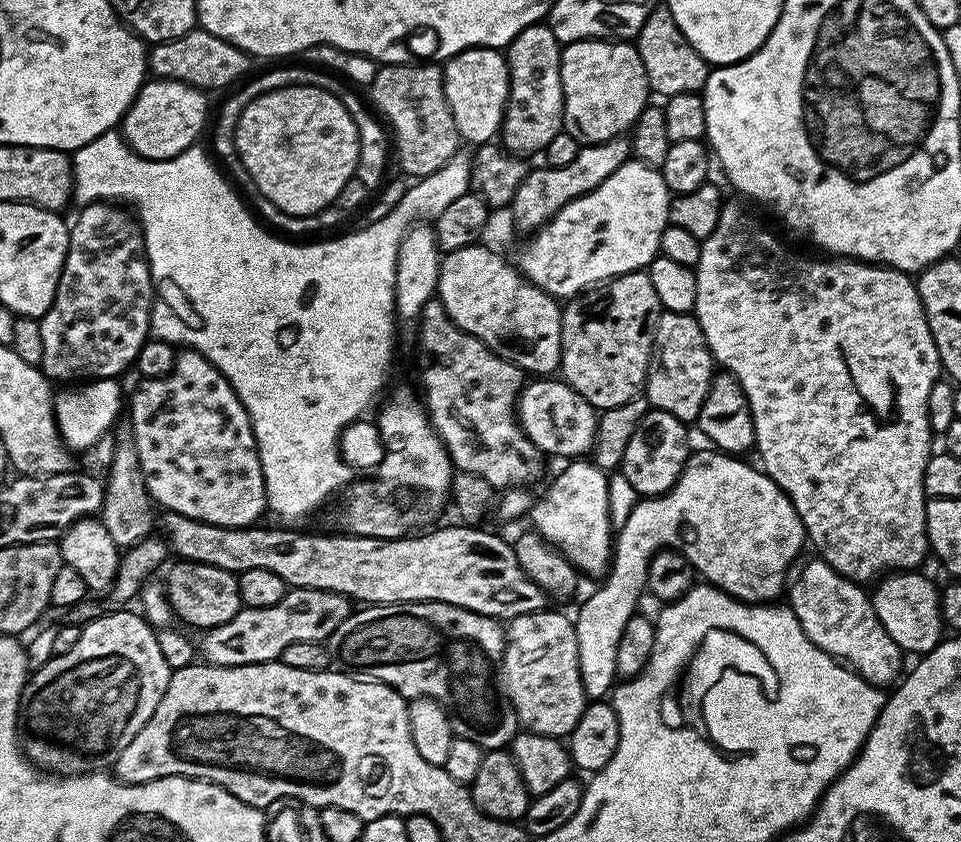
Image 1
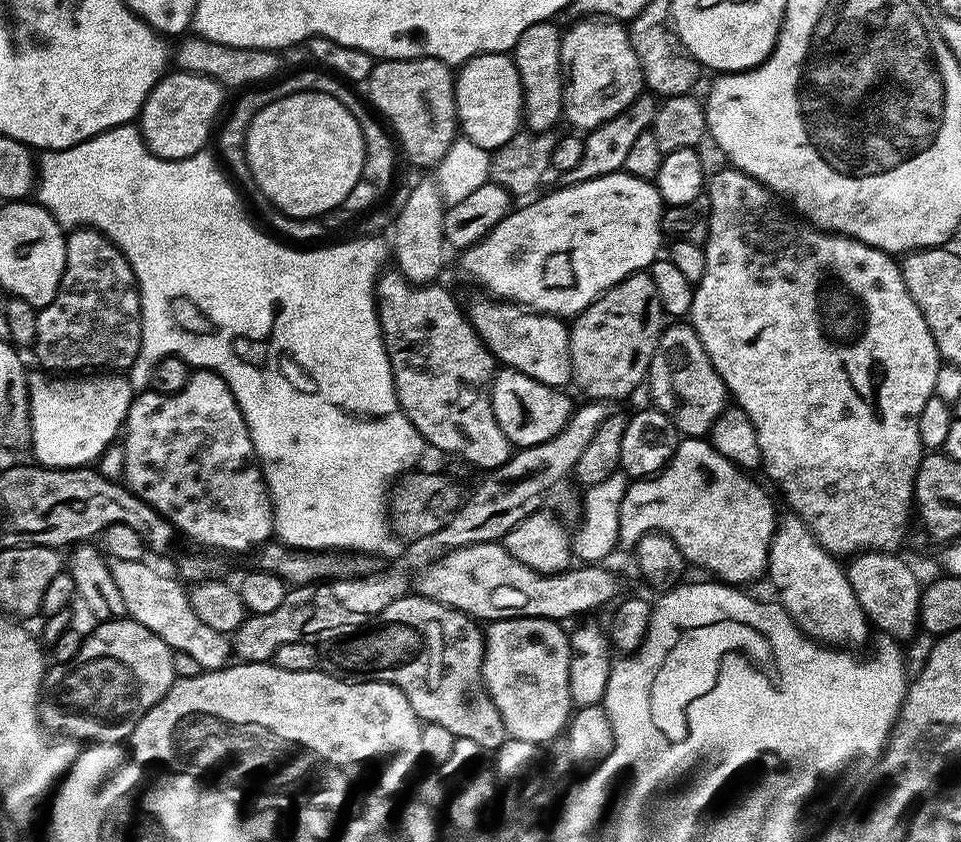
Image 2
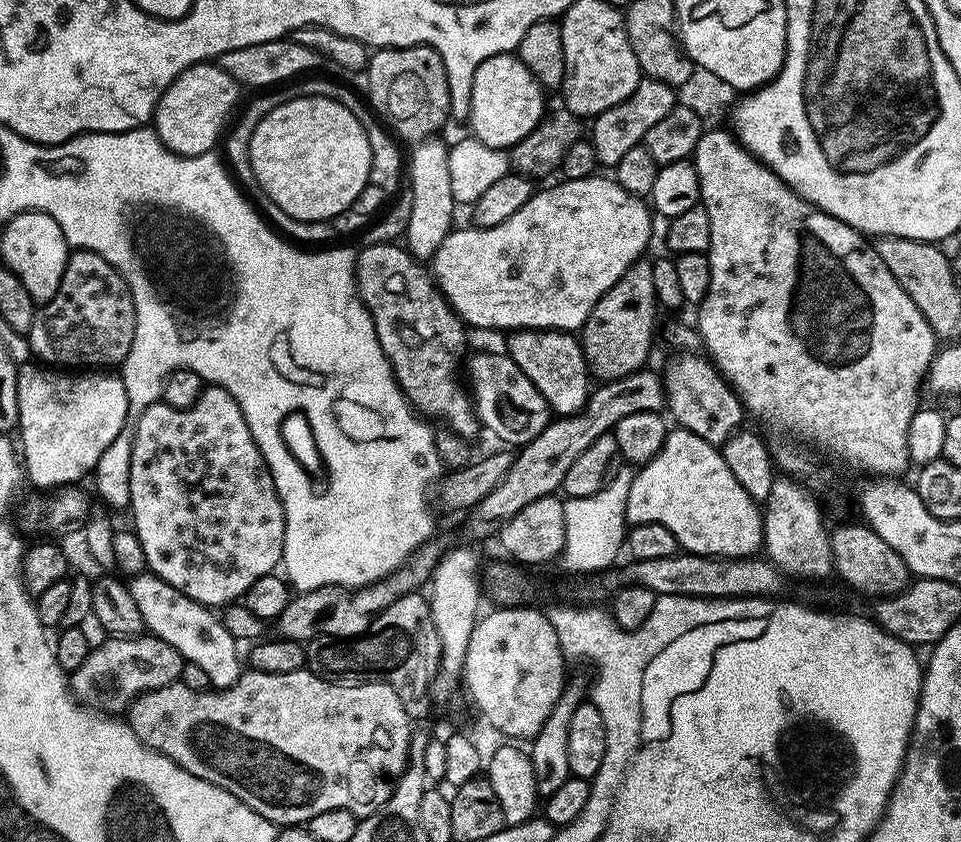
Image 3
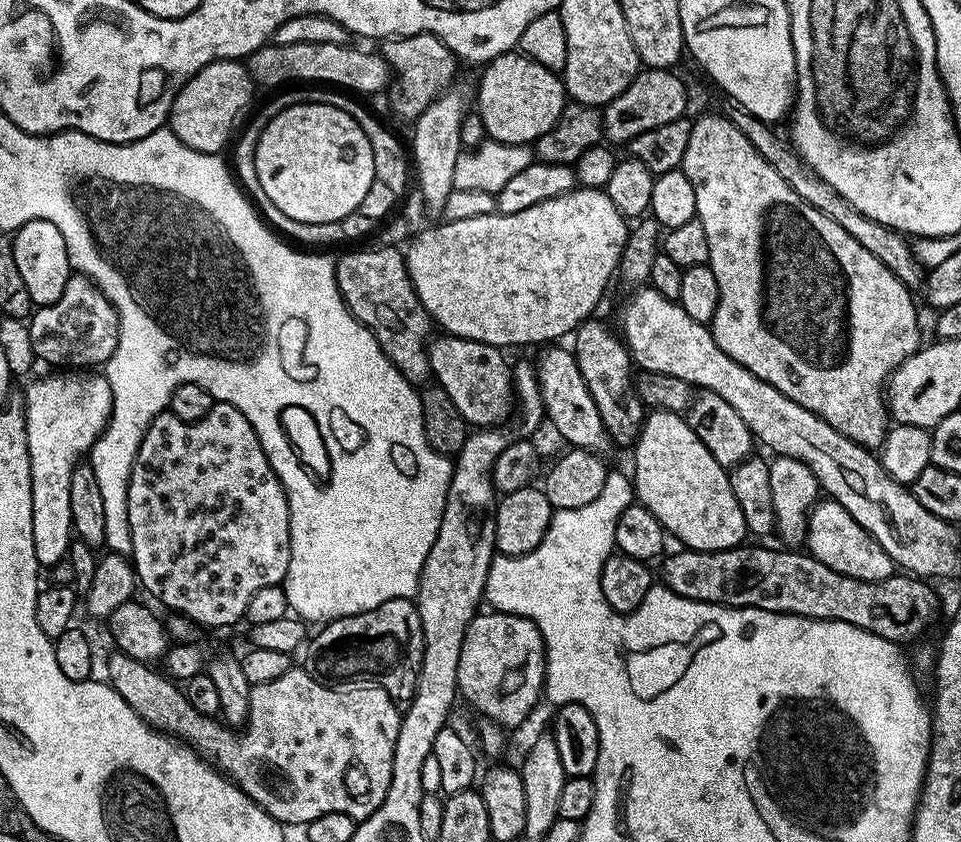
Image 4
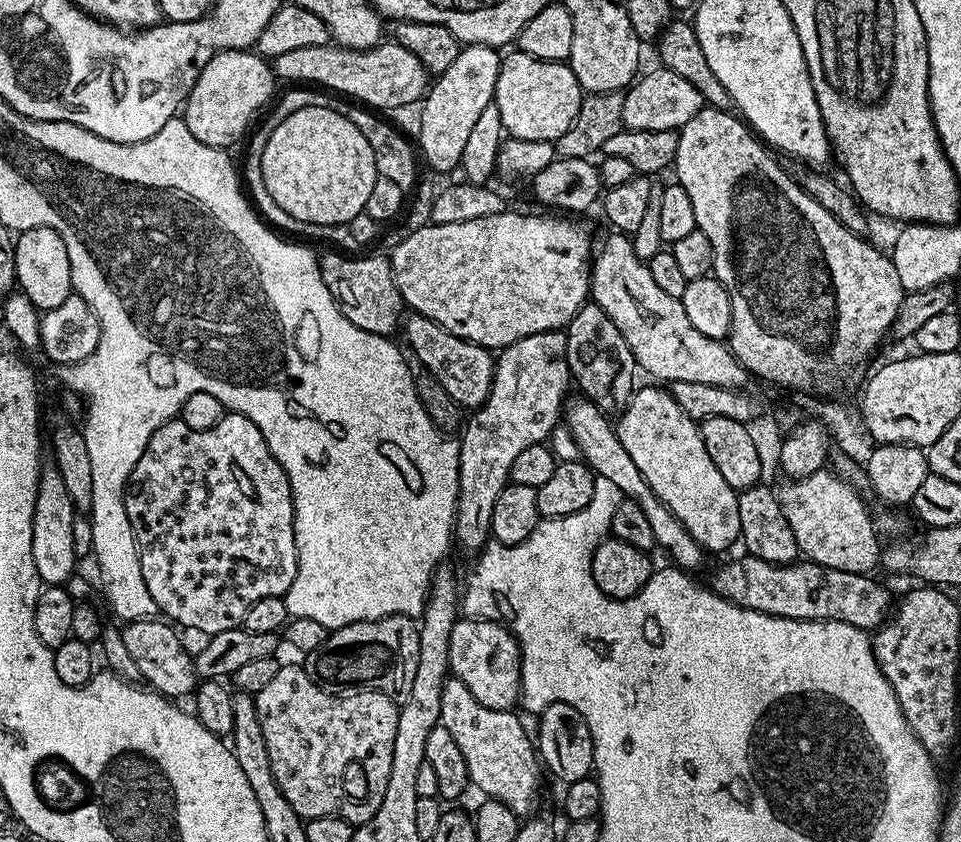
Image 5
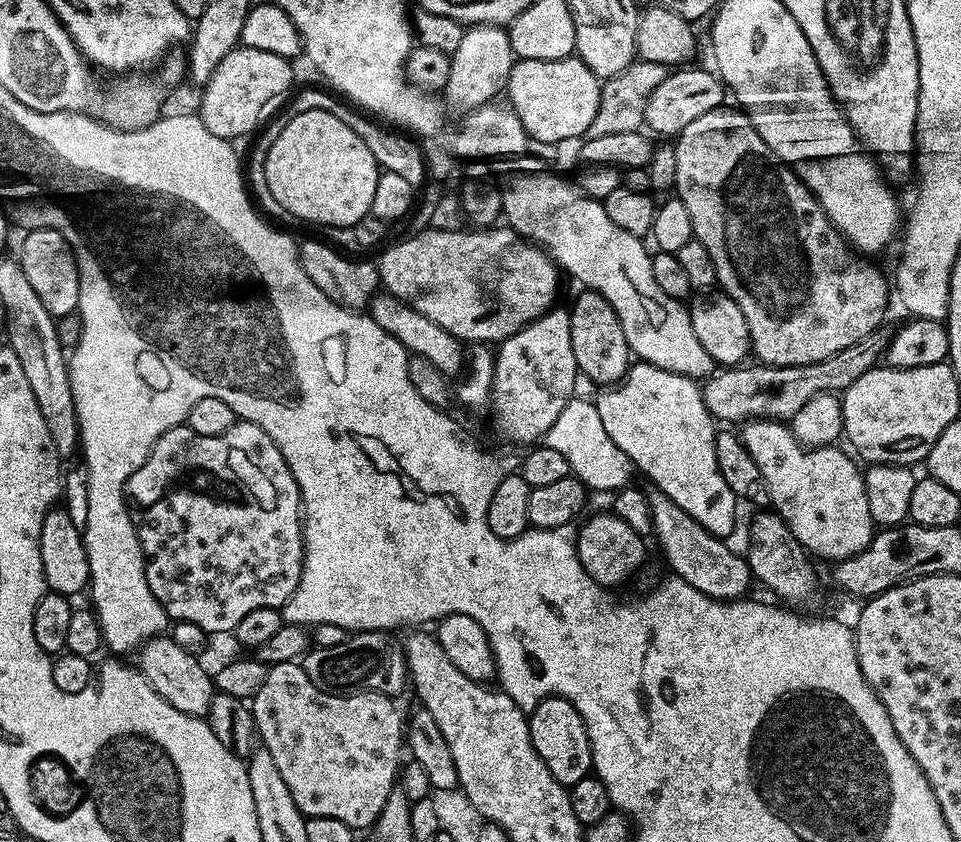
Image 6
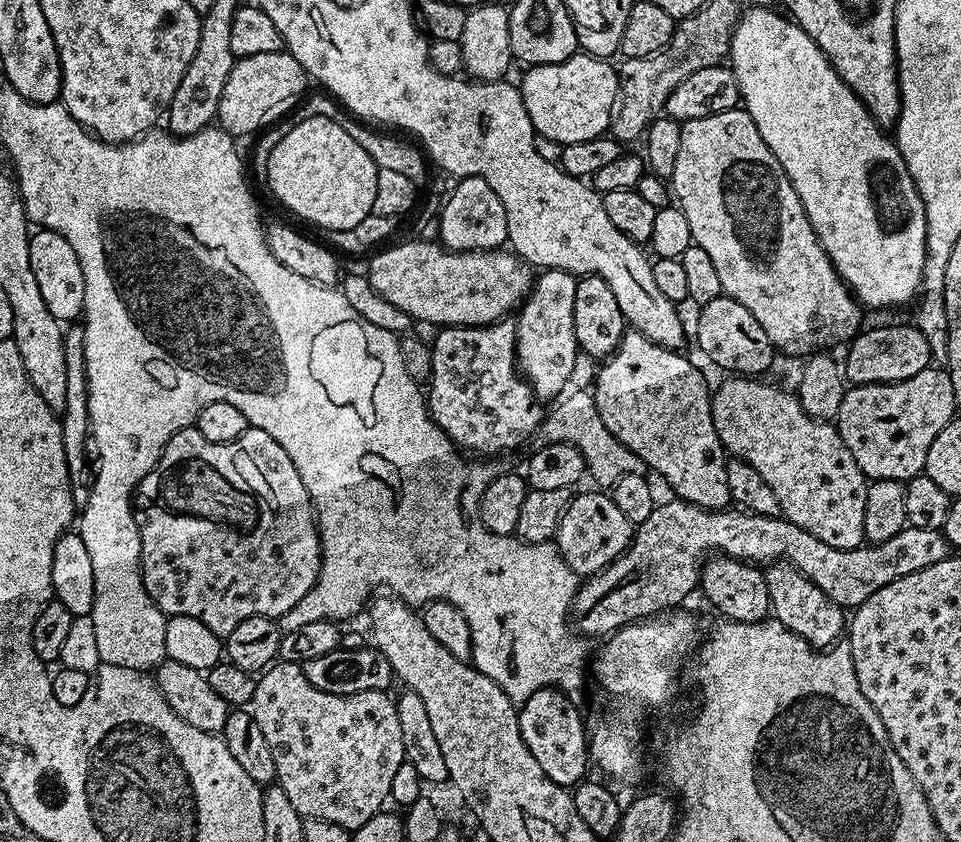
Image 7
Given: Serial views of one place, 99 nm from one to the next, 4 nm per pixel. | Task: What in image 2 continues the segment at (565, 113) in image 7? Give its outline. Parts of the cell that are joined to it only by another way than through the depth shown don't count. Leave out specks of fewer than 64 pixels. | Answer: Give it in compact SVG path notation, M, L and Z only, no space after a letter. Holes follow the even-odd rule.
M483 52L459 65L456 82L456 118L462 136L489 154L521 131L524 114L518 66L507 52Z

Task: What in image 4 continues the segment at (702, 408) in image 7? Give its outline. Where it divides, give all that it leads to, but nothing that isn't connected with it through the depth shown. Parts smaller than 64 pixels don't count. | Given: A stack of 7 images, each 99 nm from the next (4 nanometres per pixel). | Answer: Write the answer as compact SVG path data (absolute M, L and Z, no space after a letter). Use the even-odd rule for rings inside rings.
M649 411L641 426L640 436L634 443L636 450L636 496L635 499L658 518L669 537L677 536L684 548L693 548L703 552L717 552L727 548L738 548L745 543L744 536L749 535L746 518L742 518L742 506L730 490L728 472L714 457L710 450L698 442L698 434L690 430L687 419L675 412Z

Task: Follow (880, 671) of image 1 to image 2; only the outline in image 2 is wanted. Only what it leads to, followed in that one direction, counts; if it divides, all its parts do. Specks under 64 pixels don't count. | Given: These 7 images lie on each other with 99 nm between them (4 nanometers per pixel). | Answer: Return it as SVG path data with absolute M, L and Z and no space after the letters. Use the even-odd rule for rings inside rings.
M781 515L776 522L776 533L768 555L767 579L772 579L776 587L779 603L788 611L788 617L797 624L804 635L825 645L835 646L840 650L860 650L868 640L870 621L858 598L854 598L854 590L848 581L845 565L831 552L827 552L816 540L814 534L806 526L799 515Z

